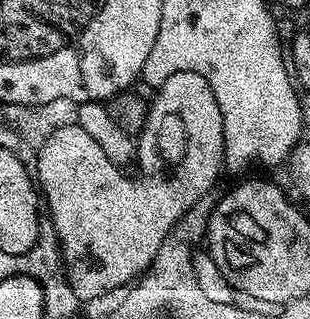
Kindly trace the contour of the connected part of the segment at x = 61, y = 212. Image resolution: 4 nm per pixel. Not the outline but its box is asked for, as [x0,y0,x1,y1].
[37,71,225,301]

